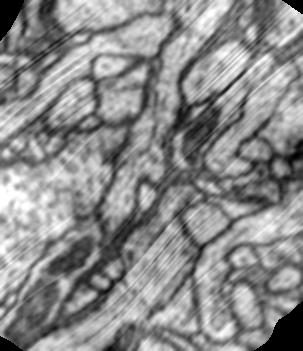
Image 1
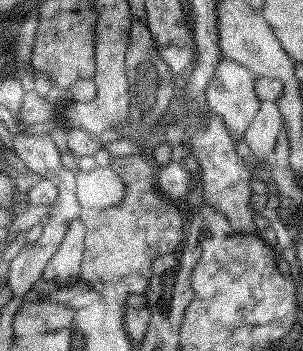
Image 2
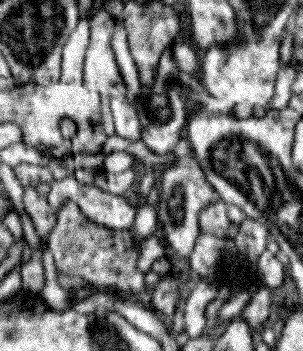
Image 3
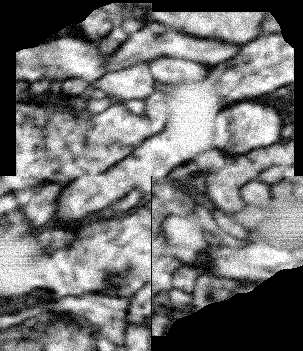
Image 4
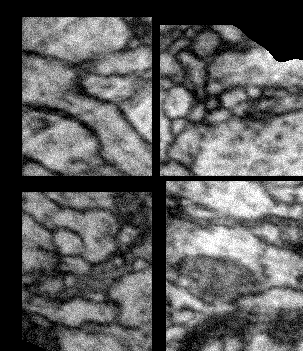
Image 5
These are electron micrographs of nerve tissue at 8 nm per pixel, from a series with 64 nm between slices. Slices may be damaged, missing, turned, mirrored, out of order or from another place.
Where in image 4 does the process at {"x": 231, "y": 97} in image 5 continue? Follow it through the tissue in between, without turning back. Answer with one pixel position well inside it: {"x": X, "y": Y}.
{"x": 74, "y": 87}

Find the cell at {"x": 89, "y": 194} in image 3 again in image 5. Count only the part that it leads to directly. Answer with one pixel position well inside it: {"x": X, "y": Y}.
{"x": 138, "y": 295}

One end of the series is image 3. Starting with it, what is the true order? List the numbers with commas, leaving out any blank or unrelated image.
3, 2, 1, 4, 5

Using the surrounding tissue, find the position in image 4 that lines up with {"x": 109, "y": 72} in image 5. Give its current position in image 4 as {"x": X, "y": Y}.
{"x": 188, "y": 59}

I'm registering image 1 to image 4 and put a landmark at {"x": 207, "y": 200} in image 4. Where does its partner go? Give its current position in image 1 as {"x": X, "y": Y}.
{"x": 217, "y": 178}

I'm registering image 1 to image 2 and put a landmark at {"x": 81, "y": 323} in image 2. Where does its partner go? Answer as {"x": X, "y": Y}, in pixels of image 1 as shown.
{"x": 133, "y": 322}

